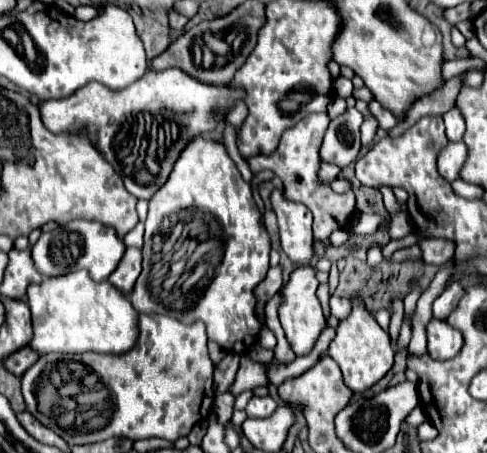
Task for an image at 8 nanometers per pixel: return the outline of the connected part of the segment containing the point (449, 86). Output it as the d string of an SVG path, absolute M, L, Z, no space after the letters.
M461 74L451 77L439 88L442 92L435 90L430 96L418 99L410 108L407 119L389 130L391 137L403 135L411 126L417 123L423 116L442 116L456 104L458 94L462 88Z

